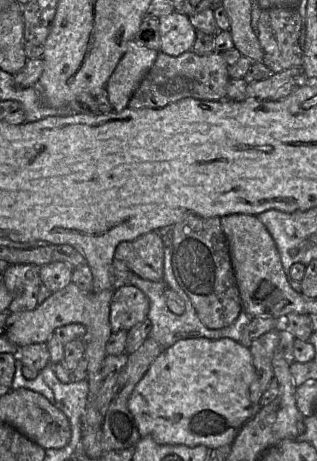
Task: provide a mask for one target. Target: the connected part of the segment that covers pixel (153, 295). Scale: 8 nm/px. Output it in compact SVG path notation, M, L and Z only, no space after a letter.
M132 274L126 283L139 288L148 297L149 299L148 319L152 323L152 329L149 336L155 339L162 346L164 350L174 345L177 341L187 338L199 338L199 337L204 337L208 339L230 338L240 342L243 330L251 320L251 317L243 310L233 324L222 329L209 329L201 322L195 308L192 305L191 299L189 298L189 296L186 294L185 291L184 294L187 296L187 299L185 299L184 302L185 311L182 315L177 315L171 312L167 306L166 296L165 296L167 285L163 281L153 282L150 280L143 279L136 274Z

